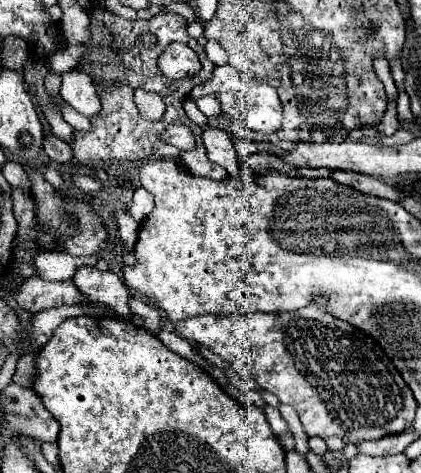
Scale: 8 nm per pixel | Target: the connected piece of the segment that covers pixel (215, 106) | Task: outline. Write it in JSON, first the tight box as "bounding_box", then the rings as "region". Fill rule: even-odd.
{"bounding_box":[195,95,221,119],"region":[[[215,95],[201,97],[201,99],[197,99],[195,103],[197,103],[199,111],[201,111],[205,117],[209,117],[209,119],[211,119],[211,117],[217,117],[217,115],[221,113],[221,105],[219,105],[219,101],[217,101]]]}

